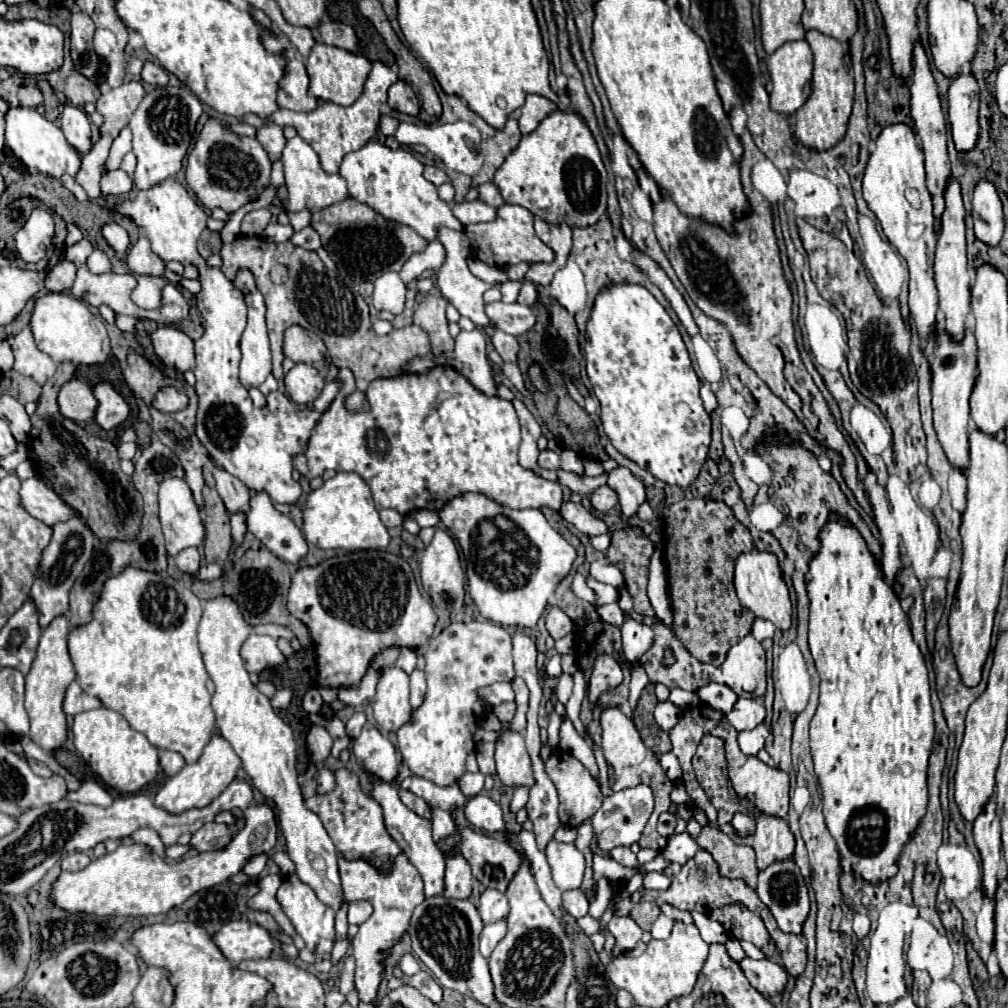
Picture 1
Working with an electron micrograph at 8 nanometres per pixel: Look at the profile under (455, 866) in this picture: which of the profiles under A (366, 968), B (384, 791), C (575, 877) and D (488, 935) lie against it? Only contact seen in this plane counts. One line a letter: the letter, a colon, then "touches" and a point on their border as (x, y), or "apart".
A: apart
B: touches (443, 876)
C: apart
D: apart

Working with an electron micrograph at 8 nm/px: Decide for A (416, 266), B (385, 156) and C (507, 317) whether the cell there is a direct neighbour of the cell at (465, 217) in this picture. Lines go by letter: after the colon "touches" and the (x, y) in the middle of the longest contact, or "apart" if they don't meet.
A: apart
B: touches (455, 216)
C: apart

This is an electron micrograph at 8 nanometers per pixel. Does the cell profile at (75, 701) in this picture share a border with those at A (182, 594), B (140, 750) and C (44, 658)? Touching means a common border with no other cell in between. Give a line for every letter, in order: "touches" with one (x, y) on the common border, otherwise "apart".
A: touches (88, 694)
B: touches (87, 710)
C: touches (64, 697)

